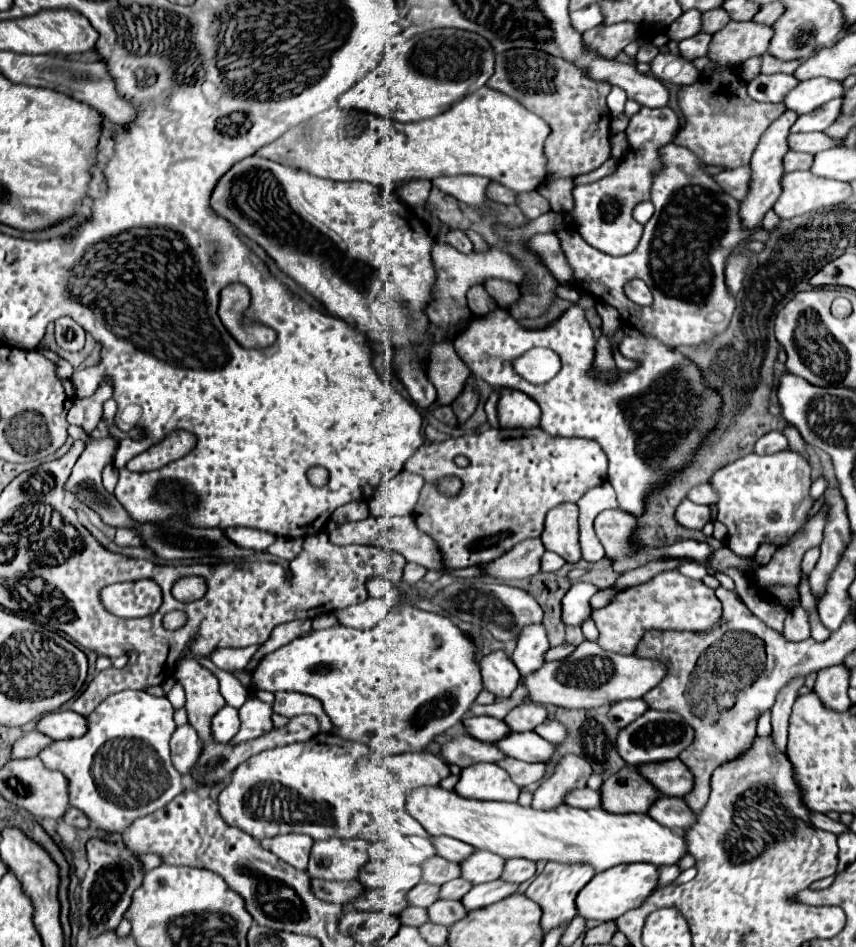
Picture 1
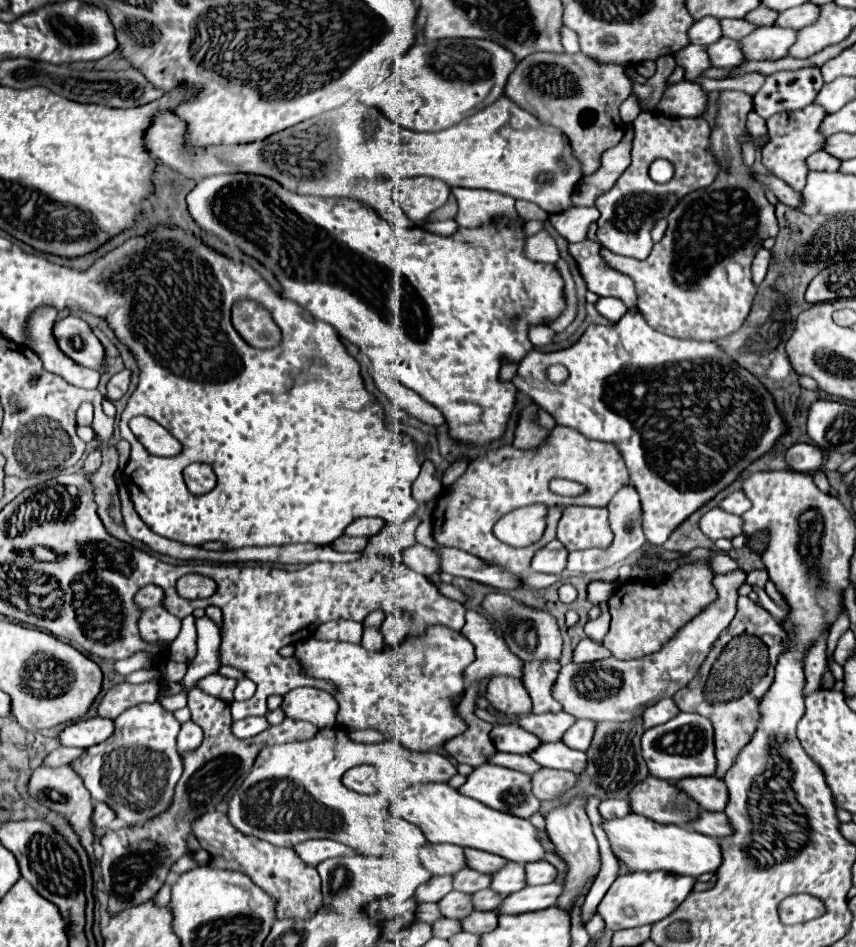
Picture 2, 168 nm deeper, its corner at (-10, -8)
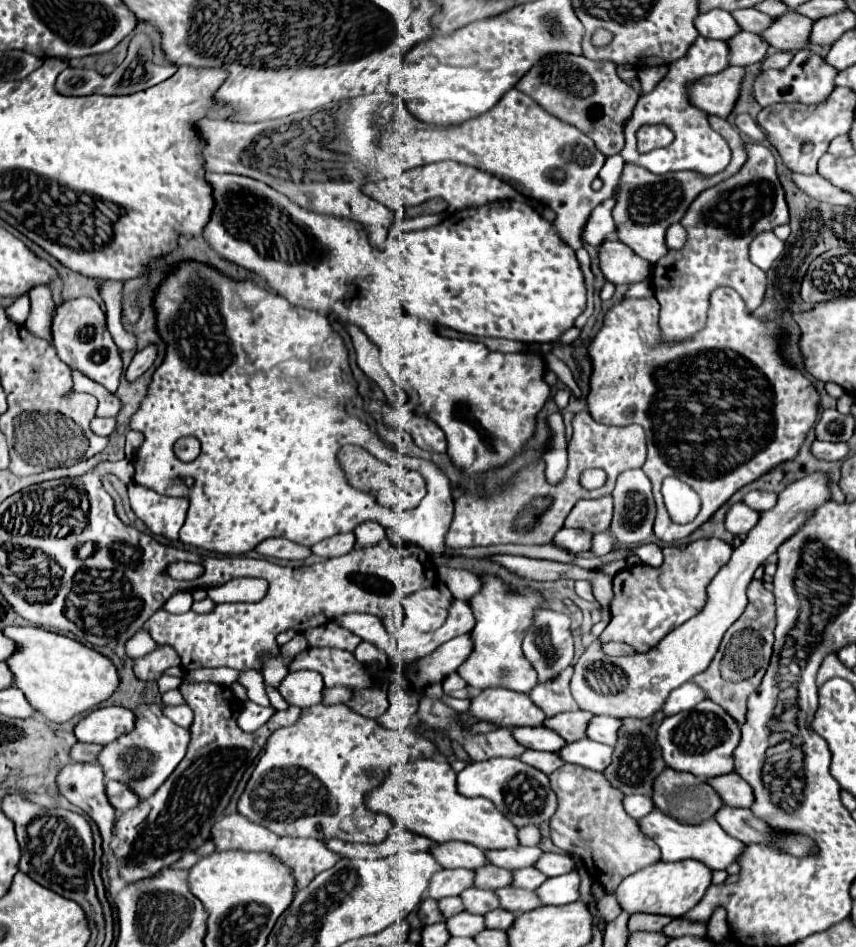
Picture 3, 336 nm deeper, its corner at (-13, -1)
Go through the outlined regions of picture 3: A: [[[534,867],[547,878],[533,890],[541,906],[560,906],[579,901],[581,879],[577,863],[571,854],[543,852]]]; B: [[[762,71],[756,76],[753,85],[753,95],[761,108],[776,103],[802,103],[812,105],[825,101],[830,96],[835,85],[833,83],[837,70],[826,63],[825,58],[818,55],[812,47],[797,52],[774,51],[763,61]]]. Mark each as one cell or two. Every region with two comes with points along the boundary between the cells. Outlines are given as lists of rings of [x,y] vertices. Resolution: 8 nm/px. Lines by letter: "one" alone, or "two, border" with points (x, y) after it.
A: two, border (576, 870), (570, 870), (547, 878)
B: two, border (794, 53), (785, 66), (762, 70)

